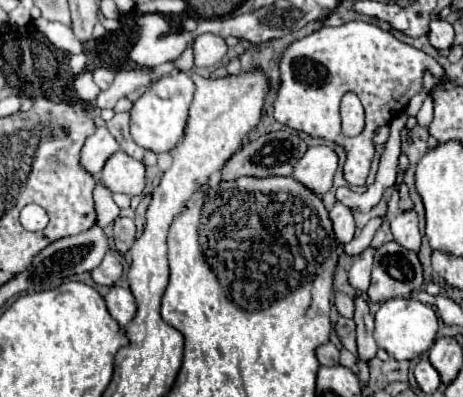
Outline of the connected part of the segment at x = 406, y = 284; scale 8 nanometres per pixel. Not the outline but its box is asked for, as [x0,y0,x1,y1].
[366,242,422,302]

